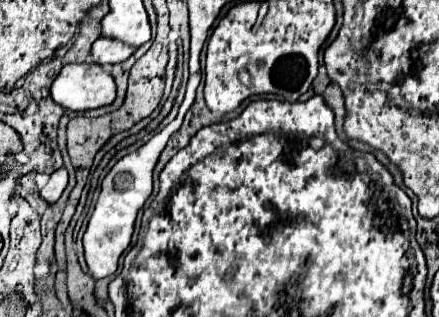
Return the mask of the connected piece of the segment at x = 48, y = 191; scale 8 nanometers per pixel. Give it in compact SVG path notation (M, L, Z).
M61 167L61 169L57 169L57 171L49 177L47 185L41 189L41 197L43 197L47 203L55 203L55 201L61 197L61 193L63 193L65 187L67 187L67 169Z

